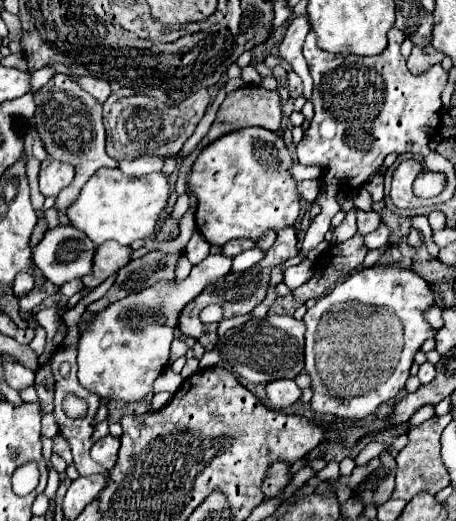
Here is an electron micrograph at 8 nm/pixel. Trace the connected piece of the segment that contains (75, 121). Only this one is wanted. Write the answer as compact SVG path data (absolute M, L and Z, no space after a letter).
M55 74L43 90L35 96L35 128L45 142L45 148L51 158L75 166L75 177L72 183L64 188L56 198L55 206L59 212L60 225L70 224L65 210L76 200L87 180L103 166L115 168L117 160L109 158L105 152L105 128L101 122L101 104L93 100L85 90L79 88L65 74Z

